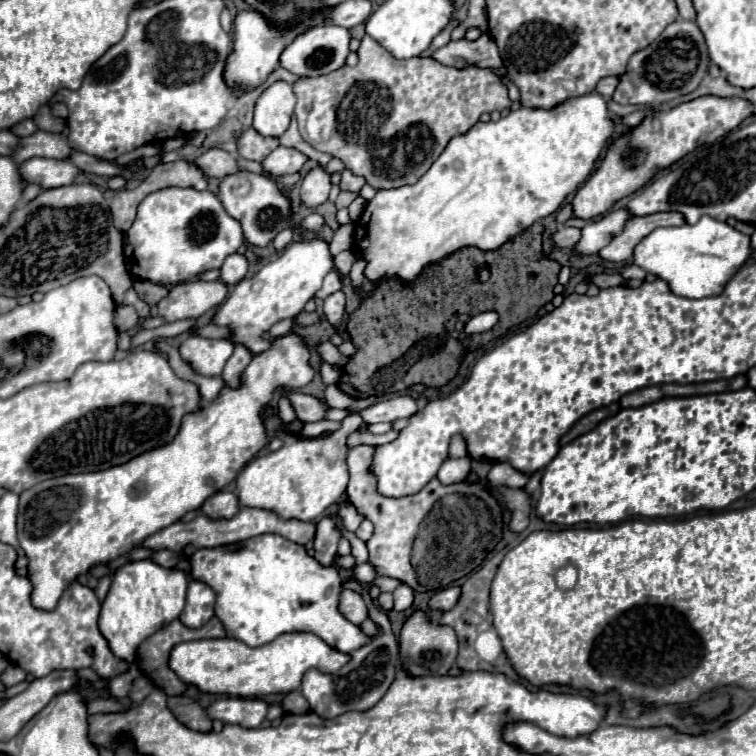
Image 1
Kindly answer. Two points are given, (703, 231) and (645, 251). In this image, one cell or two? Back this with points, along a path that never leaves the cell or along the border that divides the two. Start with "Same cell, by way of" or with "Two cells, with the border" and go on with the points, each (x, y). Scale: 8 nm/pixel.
Same cell, by way of (649, 246)

